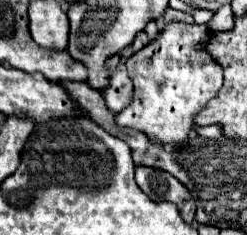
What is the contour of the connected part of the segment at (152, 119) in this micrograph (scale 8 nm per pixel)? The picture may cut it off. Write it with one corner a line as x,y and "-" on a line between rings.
171,23
153,43
129,57
125,65
135,87
135,97
129,107
115,115
115,123
143,131
157,143
185,143
195,111
203,109
223,85
223,67
205,49
199,49
199,45
207,43
209,35
205,25

